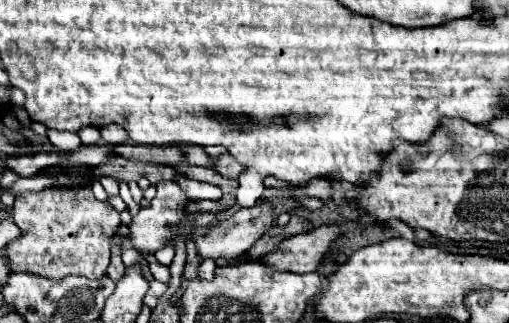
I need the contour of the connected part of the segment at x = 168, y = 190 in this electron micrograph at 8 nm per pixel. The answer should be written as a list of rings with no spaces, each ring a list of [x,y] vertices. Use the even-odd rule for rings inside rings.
[[[168,181],[164,185],[158,185],[158,193],[152,199],[150,207],[142,207],[138,211],[138,215],[134,215],[130,223],[126,223],[126,231],[124,233],[118,233],[112,239],[112,243],[120,247],[124,239],[130,239],[132,241],[132,247],[136,251],[140,251],[140,253],[156,253],[160,247],[164,247],[170,241],[170,237],[172,237],[170,225],[178,225],[180,231],[182,231],[182,229],[186,229],[190,225],[194,225],[194,227],[206,227],[206,225],[210,225],[210,223],[214,223],[218,219],[216,213],[194,213],[194,219],[188,219],[188,213],[184,211],[184,205],[186,203],[188,203],[188,199],[186,199],[184,191],[176,183],[170,183]]]

